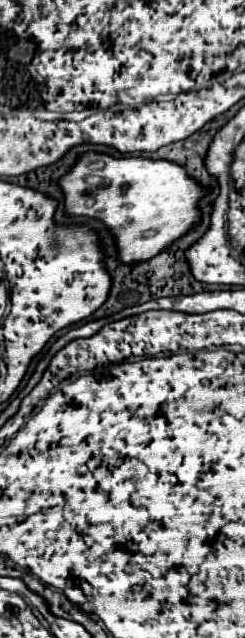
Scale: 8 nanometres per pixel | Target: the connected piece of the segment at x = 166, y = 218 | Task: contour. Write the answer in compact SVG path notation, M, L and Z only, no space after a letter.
M85 153L75 163L75 167L59 181L65 195L65 209L69 215L85 215L101 219L115 235L119 259L123 263L139 263L143 259L151 259L167 245L185 235L195 223L201 221L201 213L197 209L197 201L207 193L193 179L187 177L185 169L167 163L167 161L151 161L143 157L109 157L99 153Z

